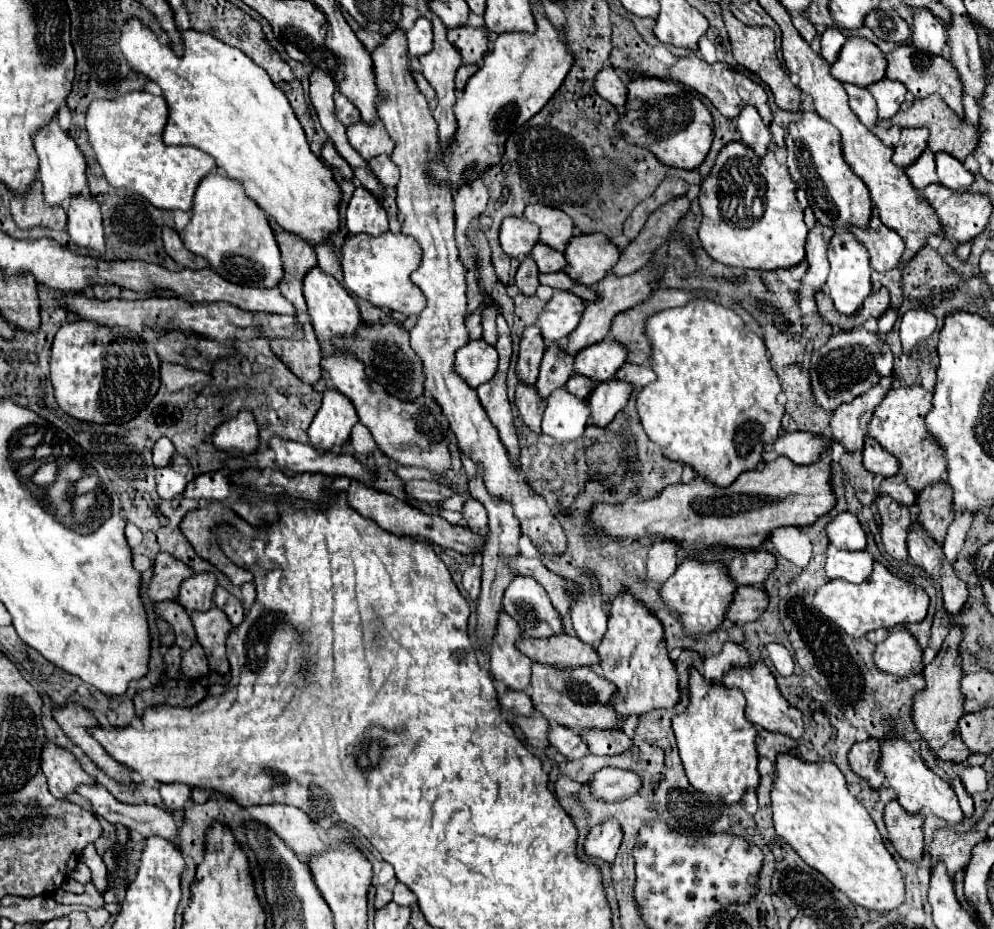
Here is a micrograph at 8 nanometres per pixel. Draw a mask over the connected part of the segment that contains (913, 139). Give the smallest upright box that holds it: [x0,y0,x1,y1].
[893,128,927,168]

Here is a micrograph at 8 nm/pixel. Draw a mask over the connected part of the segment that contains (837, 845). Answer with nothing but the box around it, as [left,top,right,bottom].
[771,754,905,910]

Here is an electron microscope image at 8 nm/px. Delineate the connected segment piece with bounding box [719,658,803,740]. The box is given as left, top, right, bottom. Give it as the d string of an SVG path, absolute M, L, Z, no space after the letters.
M759 658L757 662L749 664L749 666L737 666L737 668L731 668L723 674L723 678L719 680L721 686L725 688L737 688L741 690L741 694L745 696L747 700L747 706L745 706L745 718L765 730L771 730L771 732L781 732L781 734L787 734L795 740L801 738L803 734L803 720L801 720L801 712L795 710L793 706L787 704L787 700L783 700L783 696L779 694L777 690L777 684L775 684L775 678L771 674L771 670L767 668L765 660Z

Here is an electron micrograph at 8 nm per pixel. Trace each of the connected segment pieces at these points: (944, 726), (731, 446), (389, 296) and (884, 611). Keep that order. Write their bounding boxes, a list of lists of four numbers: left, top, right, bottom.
[[911,626,969,764],[637,298,783,484],[341,232,423,316],[813,562,929,638]]

